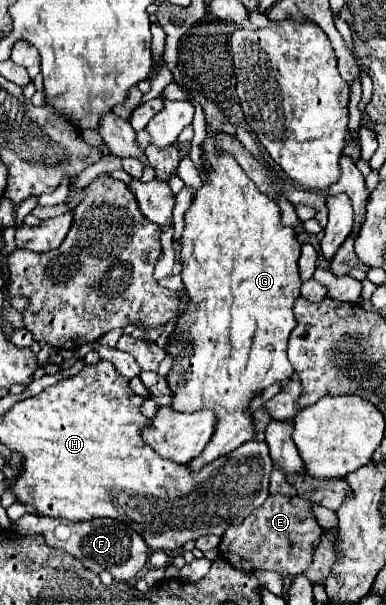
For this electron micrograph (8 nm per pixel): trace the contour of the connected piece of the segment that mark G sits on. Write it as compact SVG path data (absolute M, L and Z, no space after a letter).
M193 94L193 98L197 102L201 102L203 110L205 110L205 118L207 118L207 138L203 140L203 152L207 154L209 158L209 184L203 184L203 188L199 188L195 192L195 200L191 204L191 208L185 212L185 230L183 230L183 248L181 248L181 258L185 260L185 266L183 266L183 284L187 288L187 294L189 294L189 302L187 302L187 308L177 316L177 324L175 324L175 332L171 334L169 342L167 342L167 354L173 358L173 368L169 370L169 374L165 376L167 378L167 384L171 386L171 392L173 392L173 402L171 402L171 410L175 412L199 412L199 410L213 410L215 414L215 432L211 436L211 442L209 446L197 456L193 458L189 466L191 472L199 472L203 466L207 466L209 462L213 462L215 458L223 456L223 454L229 454L231 450L239 448L243 442L249 442L253 436L255 436L255 428L253 428L253 418L251 418L251 412L249 412L249 404L253 398L257 398L259 394L263 394L265 388L269 388L271 384L275 382L281 382L285 378L291 378L293 376L293 366L291 362L287 360L287 340L289 340L289 334L293 332L293 328L297 326L295 322L295 314L293 314L293 304L295 300L299 298L299 290L301 290L301 278L299 278L299 268L297 268L297 260L299 260L299 254L301 254L301 246L299 246L299 240L297 240L297 234L293 232L293 228L287 228L281 224L281 210L277 206L275 200L267 198L265 194L261 194L257 190L257 186L247 178L247 174L241 170L241 166L235 162L233 156L217 156L215 154L215 142L213 142L213 136L217 132L227 132L227 134L235 134L235 128L233 124L227 122L227 118L221 114L221 110L205 100L203 96L199 94Z

